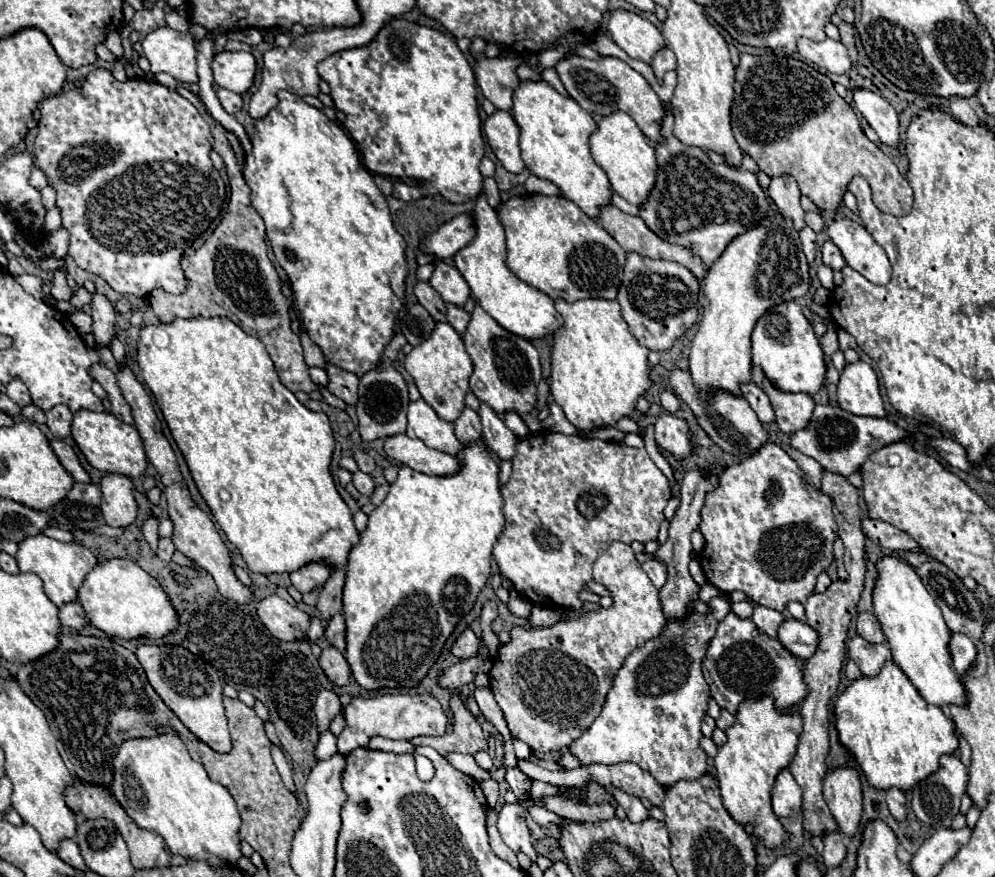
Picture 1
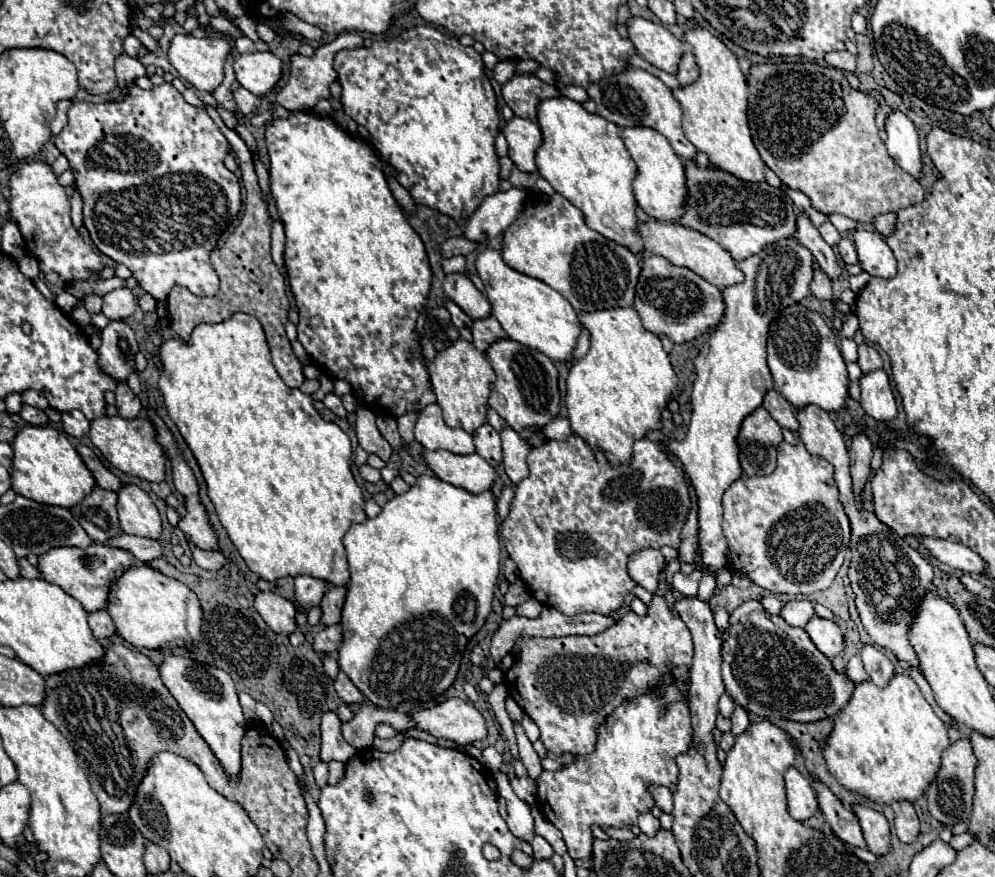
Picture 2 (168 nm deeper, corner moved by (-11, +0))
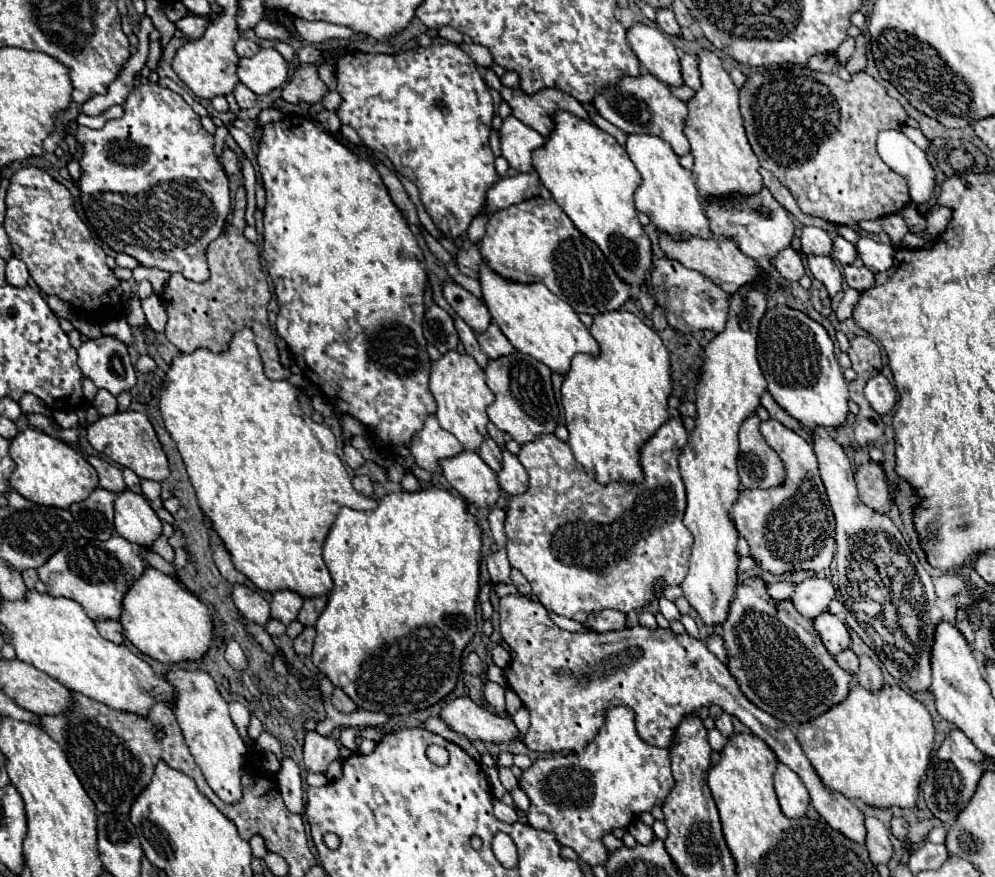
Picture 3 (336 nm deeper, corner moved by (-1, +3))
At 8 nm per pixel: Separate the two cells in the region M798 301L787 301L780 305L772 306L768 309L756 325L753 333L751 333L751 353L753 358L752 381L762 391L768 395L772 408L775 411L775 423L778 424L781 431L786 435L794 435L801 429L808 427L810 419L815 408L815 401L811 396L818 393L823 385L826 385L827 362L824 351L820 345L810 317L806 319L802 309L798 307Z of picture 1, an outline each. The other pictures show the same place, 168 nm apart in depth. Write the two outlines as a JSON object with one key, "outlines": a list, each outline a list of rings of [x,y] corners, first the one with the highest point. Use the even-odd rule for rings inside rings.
{"outlines":[[[[798,301],[780,303],[758,319],[751,333],[751,353],[753,365],[762,369],[775,389],[813,396],[826,385],[827,362],[810,317],[804,317],[798,304]]],[[[753,365],[752,381],[768,395],[775,411],[775,423],[786,435],[794,435],[801,429],[808,427],[815,408],[815,401],[805,393],[784,393],[775,389],[772,383],[764,377],[762,369]]]]}

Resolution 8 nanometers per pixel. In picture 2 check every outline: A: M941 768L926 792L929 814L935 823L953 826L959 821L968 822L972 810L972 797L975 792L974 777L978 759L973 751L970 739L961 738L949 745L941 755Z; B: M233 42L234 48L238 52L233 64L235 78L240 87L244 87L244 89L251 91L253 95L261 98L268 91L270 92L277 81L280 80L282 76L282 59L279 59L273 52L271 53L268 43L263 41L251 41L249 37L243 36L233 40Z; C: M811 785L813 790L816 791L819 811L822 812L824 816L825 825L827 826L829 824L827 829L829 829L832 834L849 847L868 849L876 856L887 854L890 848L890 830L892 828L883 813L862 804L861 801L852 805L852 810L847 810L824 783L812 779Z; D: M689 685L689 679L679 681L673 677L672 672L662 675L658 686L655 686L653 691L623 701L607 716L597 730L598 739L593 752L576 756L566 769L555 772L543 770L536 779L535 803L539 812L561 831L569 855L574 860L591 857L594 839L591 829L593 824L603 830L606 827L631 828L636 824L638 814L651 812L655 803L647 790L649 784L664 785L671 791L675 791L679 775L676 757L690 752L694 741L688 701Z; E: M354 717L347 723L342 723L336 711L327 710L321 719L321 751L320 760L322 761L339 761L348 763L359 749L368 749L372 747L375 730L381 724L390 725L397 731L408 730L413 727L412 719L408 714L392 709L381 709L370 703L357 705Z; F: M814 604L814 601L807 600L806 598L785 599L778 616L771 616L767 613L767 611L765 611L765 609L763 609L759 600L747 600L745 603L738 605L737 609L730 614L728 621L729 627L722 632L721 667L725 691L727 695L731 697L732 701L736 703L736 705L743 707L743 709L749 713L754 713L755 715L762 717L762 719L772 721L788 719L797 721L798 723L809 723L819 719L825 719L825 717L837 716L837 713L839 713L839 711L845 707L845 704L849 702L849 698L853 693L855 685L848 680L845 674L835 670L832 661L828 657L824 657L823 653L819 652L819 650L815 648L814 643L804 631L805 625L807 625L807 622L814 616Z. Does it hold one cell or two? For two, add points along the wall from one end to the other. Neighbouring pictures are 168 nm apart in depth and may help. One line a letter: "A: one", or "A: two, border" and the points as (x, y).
A: one
B: two, border (269, 51), (252, 51), (238, 54)
C: two, border (852, 809), (858, 821), (863, 840), (868, 848)
D: one
E: two, border (344, 723), (341, 726), (341, 735), (357, 750)
F: two, border (778, 616), (791, 626), (803, 628)

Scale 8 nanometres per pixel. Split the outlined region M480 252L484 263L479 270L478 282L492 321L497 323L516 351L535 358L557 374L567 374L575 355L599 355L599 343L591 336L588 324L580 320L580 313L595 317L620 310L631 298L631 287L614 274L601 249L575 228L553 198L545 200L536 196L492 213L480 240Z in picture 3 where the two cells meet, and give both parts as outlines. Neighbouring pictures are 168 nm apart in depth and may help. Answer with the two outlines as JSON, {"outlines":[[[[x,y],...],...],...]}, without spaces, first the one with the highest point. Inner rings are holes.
{"outlines":[[[[536,196],[536,198],[513,203],[511,206],[492,213],[486,224],[485,235],[480,240],[480,252],[484,264],[501,278],[520,282],[520,284],[532,284],[540,281],[555,296],[567,302],[578,313],[595,317],[604,312],[613,312],[620,310],[631,298],[631,287],[622,282],[617,274],[614,274],[612,266],[606,262],[601,249],[575,228],[569,216],[563,212],[553,198],[545,200],[541,196]]],[[[484,263],[480,267],[478,282],[481,284],[484,304],[491,319],[501,328],[516,351],[548,366],[552,372],[567,374],[575,355],[599,355],[600,346],[591,336],[590,327],[580,320],[580,313],[558,298],[540,281],[532,284],[512,282],[495,274]]]]}

